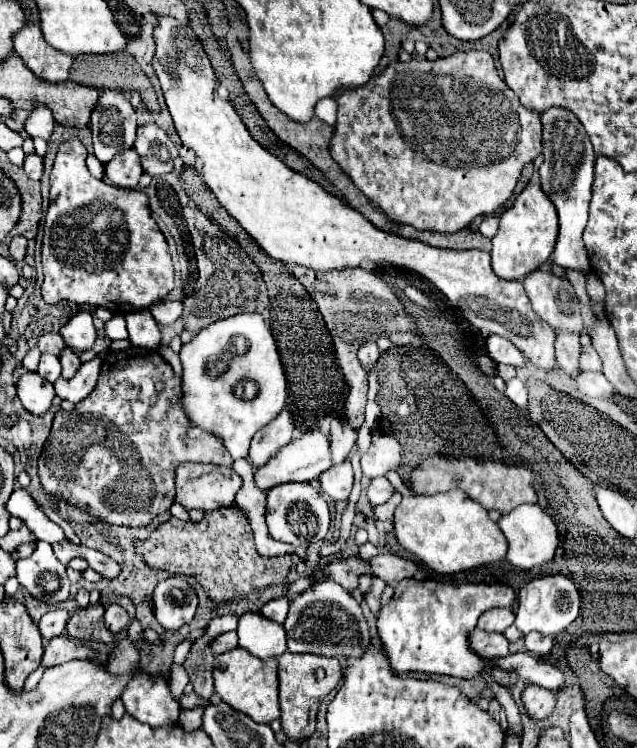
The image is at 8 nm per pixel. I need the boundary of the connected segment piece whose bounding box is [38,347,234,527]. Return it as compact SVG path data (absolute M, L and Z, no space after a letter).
M128 347L116 353L110 351L102 361L96 389L74 407L76 419L60 419L60 411L56 413L50 437L38 459L42 487L110 525L144 527L174 503L174 469L180 463L196 461L232 467L234 461L226 453L222 441L218 441L218 437L208 437L206 431L194 427L182 413L180 385L182 379L172 373L172 367L158 351L140 347Z

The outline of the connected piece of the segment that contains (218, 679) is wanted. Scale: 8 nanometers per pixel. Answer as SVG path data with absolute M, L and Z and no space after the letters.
M236 647L214 659L214 689L216 695L232 709L246 713L258 723L270 723L280 717L278 707L278 667L276 659L258 659L246 649Z

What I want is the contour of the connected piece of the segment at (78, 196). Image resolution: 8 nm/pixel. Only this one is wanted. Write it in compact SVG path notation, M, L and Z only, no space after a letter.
M72 139L60 145L54 159L50 173L50 207L42 239L42 297L50 305L92 305L104 307L114 315L144 311L154 303L164 301L174 289L174 267L168 243L152 217L148 195L142 189L122 189L92 177L84 163L86 155L82 143Z

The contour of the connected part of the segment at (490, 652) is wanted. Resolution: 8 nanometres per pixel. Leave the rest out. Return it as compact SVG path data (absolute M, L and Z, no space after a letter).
M474 629L468 635L470 649L482 657L482 659L496 659L508 655L508 639L502 633L486 633L480 629Z

